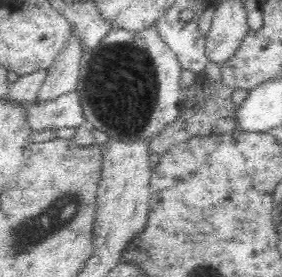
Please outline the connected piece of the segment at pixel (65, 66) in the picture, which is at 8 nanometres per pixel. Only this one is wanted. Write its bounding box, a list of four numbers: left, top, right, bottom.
[33,29,81,105]

